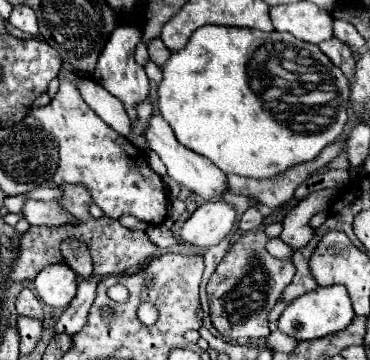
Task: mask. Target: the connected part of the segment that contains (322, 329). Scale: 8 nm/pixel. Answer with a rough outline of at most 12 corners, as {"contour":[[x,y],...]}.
{"contour":[[340,284],[294,298],[278,330],[314,340],[344,330],[354,310]]}

